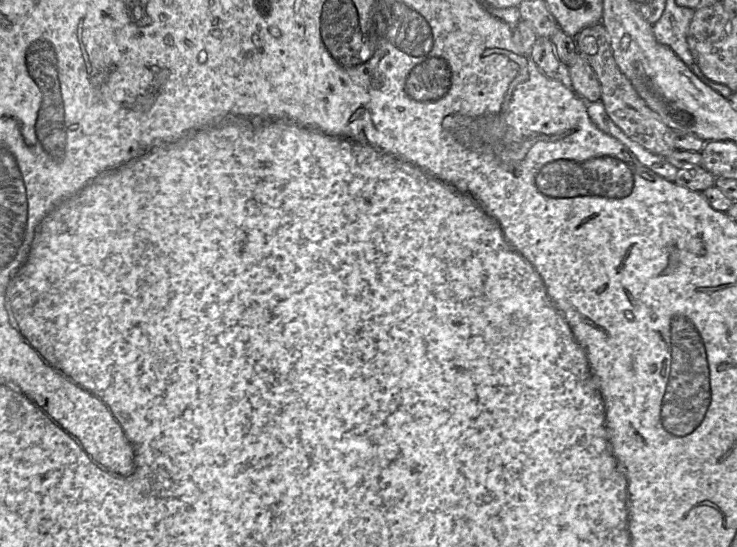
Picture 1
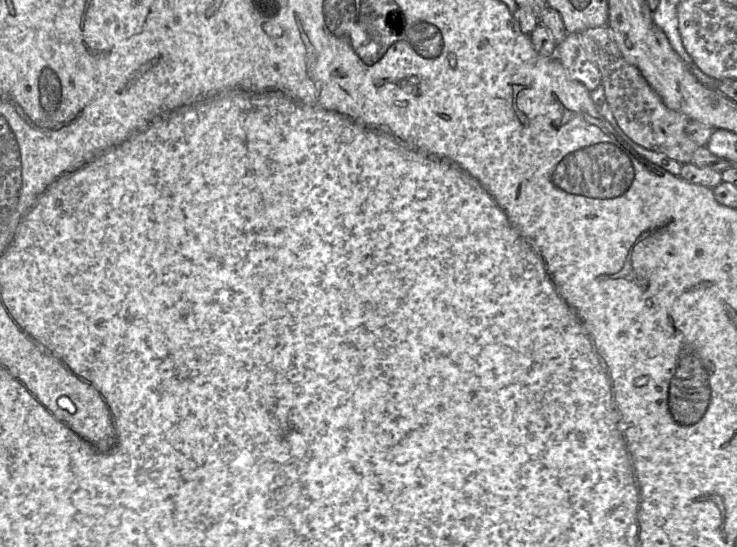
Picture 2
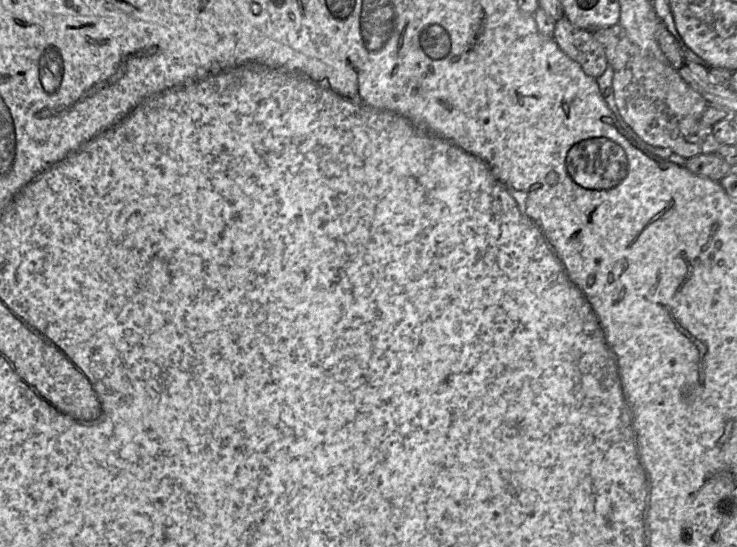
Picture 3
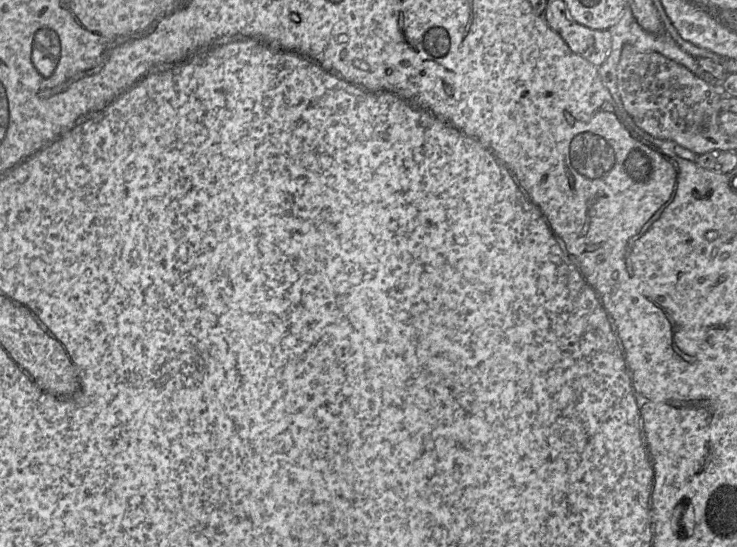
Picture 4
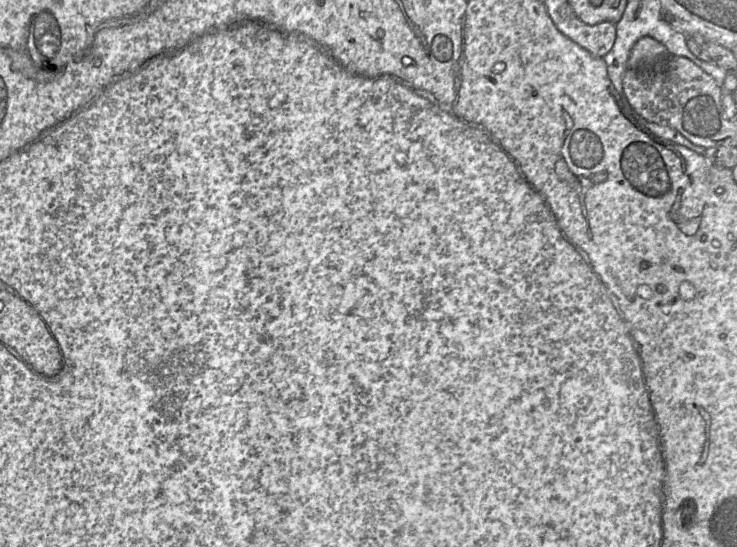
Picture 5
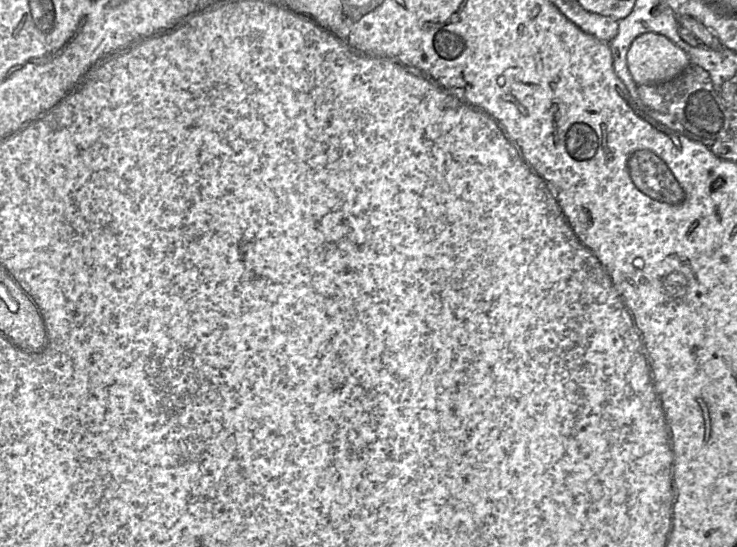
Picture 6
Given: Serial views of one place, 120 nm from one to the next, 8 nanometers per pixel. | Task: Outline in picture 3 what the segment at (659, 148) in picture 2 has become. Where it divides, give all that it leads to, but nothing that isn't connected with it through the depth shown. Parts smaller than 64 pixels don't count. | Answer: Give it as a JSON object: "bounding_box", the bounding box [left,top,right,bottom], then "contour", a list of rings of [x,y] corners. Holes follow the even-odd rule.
{"bounding_box":[589,23,721,159],"contour":[[[619,23],[589,31],[593,31],[595,38],[603,46],[608,64],[613,68],[612,89],[618,111],[641,140],[654,147],[670,149],[684,159],[717,152],[721,144],[715,139],[712,127],[701,122],[702,114],[708,105],[707,101],[681,77],[671,64],[659,61],[641,50],[630,40]]]}

